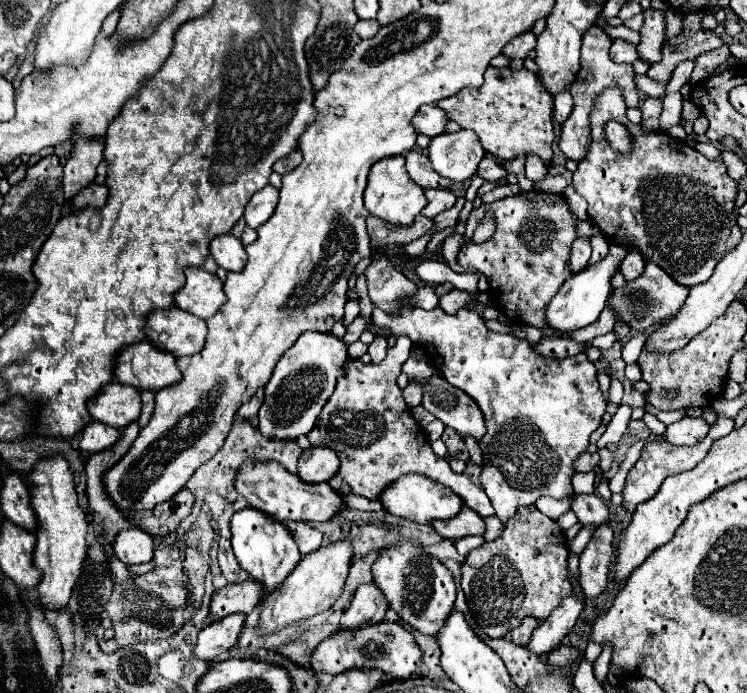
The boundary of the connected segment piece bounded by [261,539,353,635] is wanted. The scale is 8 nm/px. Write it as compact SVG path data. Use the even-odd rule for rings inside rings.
M349 539L321 545L317 551L305 555L299 561L299 565L287 575L287 579L269 593L261 613L261 631L265 635L275 633L299 619L307 619L327 611L335 603L335 599L343 593L351 557L353 557L353 543Z

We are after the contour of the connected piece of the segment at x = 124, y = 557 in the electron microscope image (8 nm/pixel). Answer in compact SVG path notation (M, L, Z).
M129 527L115 537L113 553L125 565L149 563L153 557L153 537L139 527Z

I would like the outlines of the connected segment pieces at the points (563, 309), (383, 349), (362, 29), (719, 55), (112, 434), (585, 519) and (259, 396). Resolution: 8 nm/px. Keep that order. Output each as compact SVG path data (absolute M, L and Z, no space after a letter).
M611 243L605 259L601 259L595 265L589 265L587 269L579 271L577 275L571 275L547 307L549 325L553 325L553 329L557 329L557 331L571 331L571 329L579 329L579 327L585 327L585 325L593 323L599 317L599 313L603 311L603 307L609 299L609 293L613 289L611 287L611 277L619 271L619 265L621 265L621 261L625 259L627 253L629 253L629 249L625 245Z
M375 337L373 343L369 345L369 355L373 363L381 363L387 353L387 339L385 337Z
M357 21L357 25L355 25L355 31L357 31L357 35L361 37L361 39L369 39L369 37L373 37L377 31L379 31L379 23L377 21Z
M727 45L699 55L699 57L695 59L695 69L693 69L693 73L691 73L691 81L693 81L693 83L699 83L701 79L707 79L707 77L709 77L721 63L725 63L729 57L731 57L731 51L729 51Z
M91 421L81 431L79 449L83 453L103 451L105 447L111 447L117 441L117 435L119 435L119 429L113 429L105 423L99 423L99 421Z
M577 495L577 499L573 499L571 503L571 511L577 515L583 527L609 523L611 519L607 503L597 495Z
M259 387L259 389L255 391L255 395L239 409L239 417L243 417L243 419L253 419L253 417L257 415L261 403L263 403L263 397L265 397L265 387Z

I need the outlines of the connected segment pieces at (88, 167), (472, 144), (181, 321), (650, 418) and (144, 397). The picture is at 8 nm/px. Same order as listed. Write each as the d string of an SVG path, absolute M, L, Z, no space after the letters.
M73 137L73 151L71 159L65 163L65 177L63 177L63 189L67 197L65 211L71 215L71 199L87 185L95 181L95 169L103 161L103 139L81 139Z
M469 129L433 137L427 151L433 169L453 181L465 181L475 175L477 165L485 157L475 131Z
M179 307L159 309L145 317L143 327L145 339L159 347L161 351L169 351L175 357L197 353L207 337L207 325L203 319L181 311Z
M645 413L645 417L643 417L643 421L645 421L645 425L655 433L655 435L665 435L665 429L667 429L667 425L665 423L661 423L653 413Z
M141 391L141 401L143 401L143 409L141 409L141 415L139 415L137 423L143 427L143 425L149 421L151 413L153 413L153 407L155 407L155 393L153 393L153 391Z

